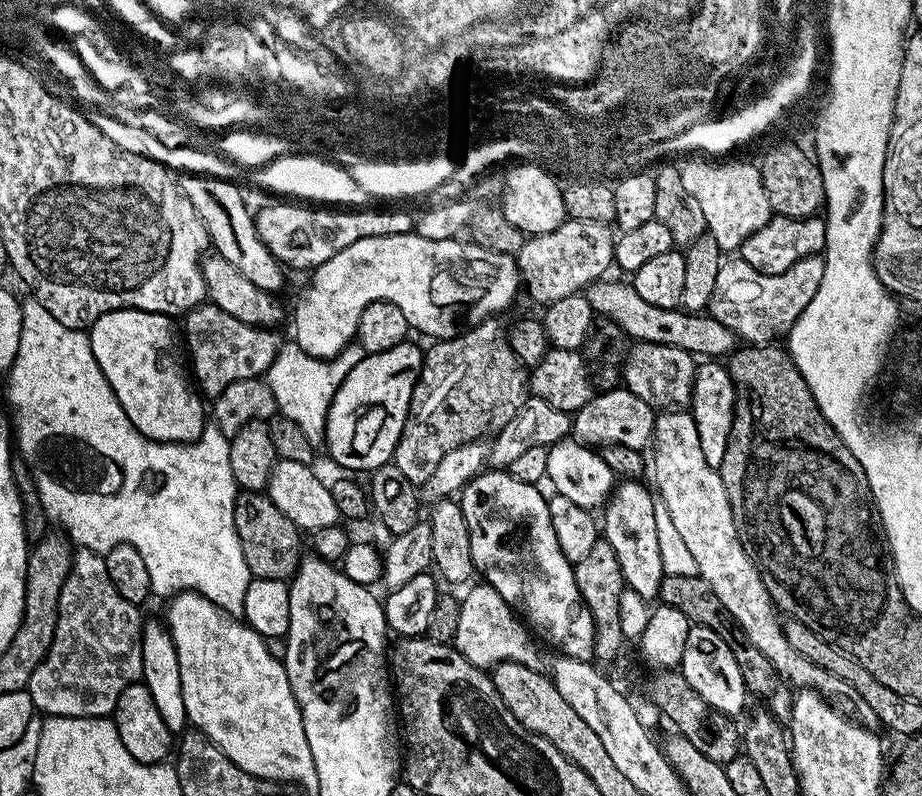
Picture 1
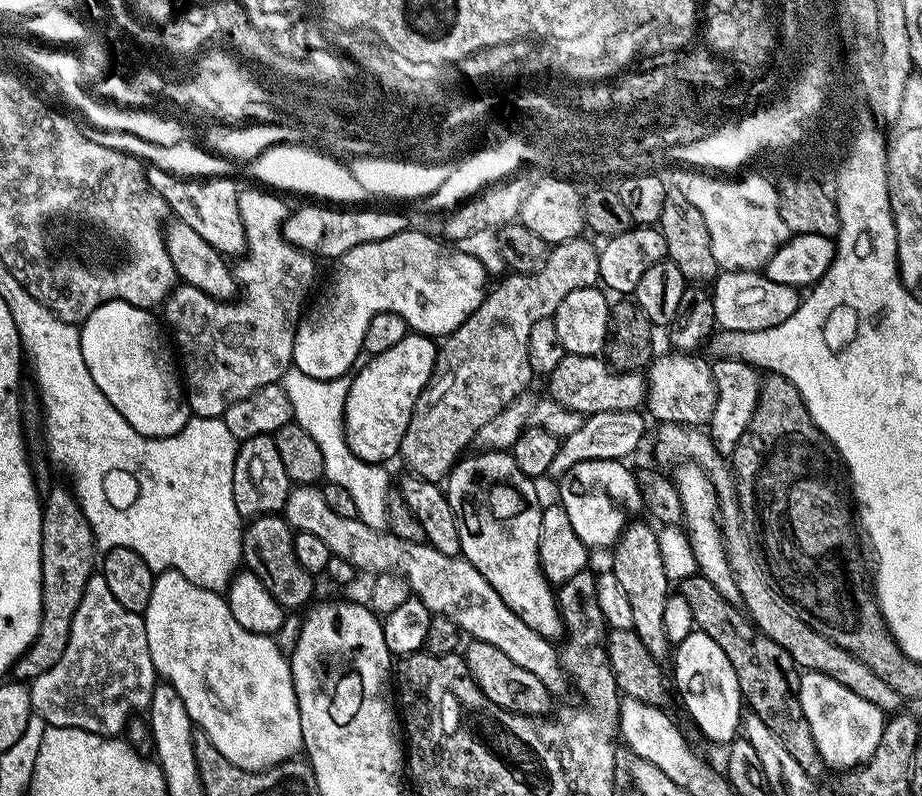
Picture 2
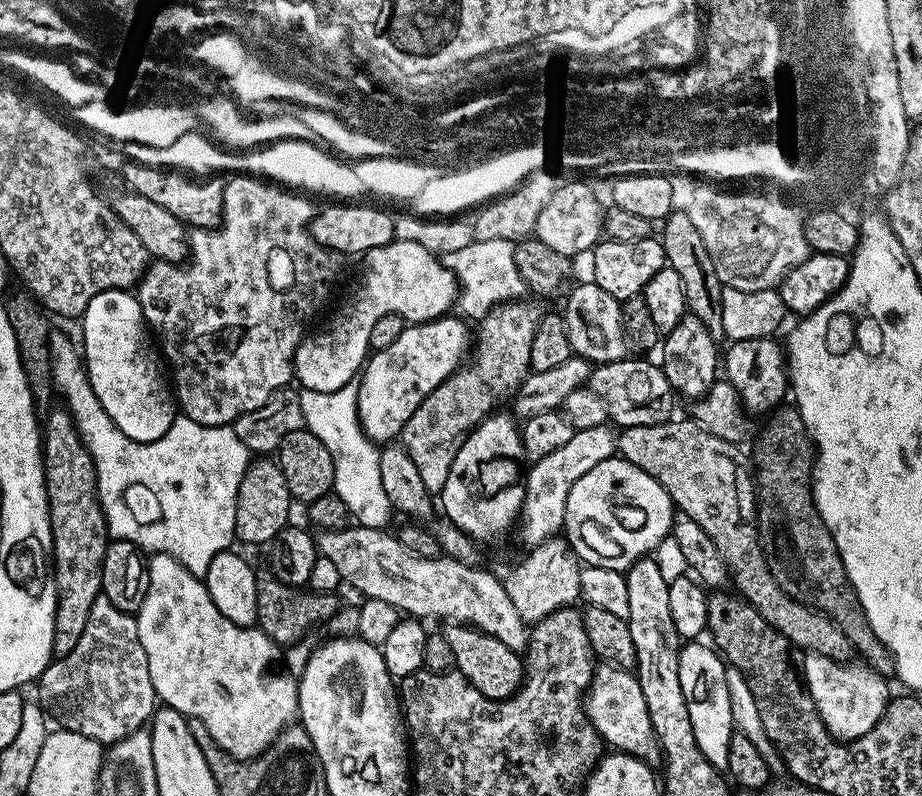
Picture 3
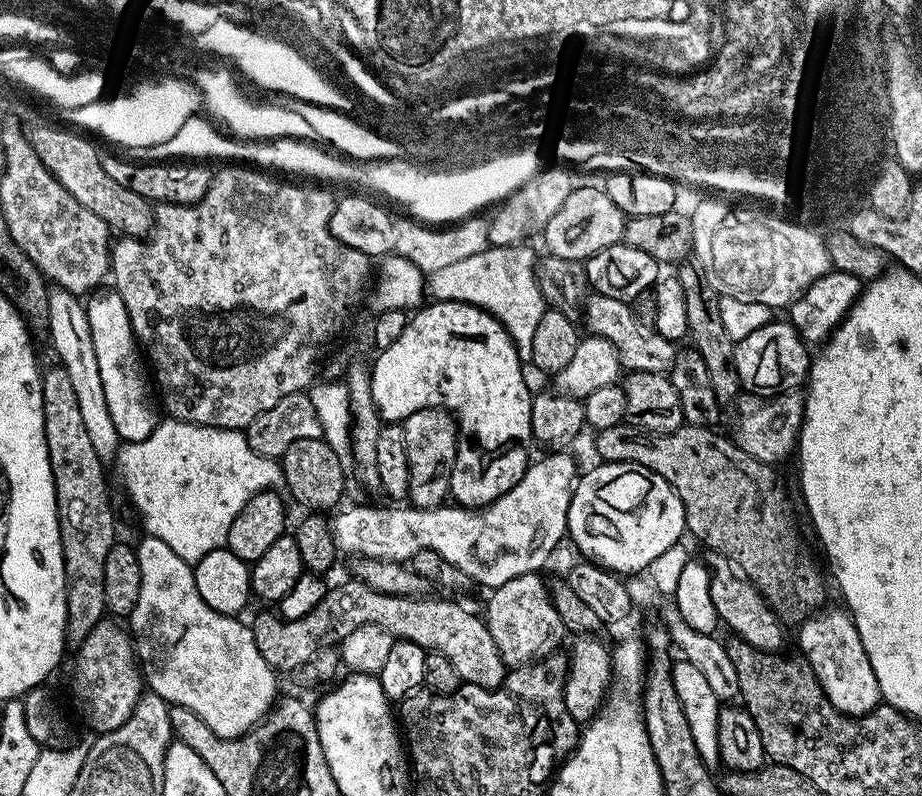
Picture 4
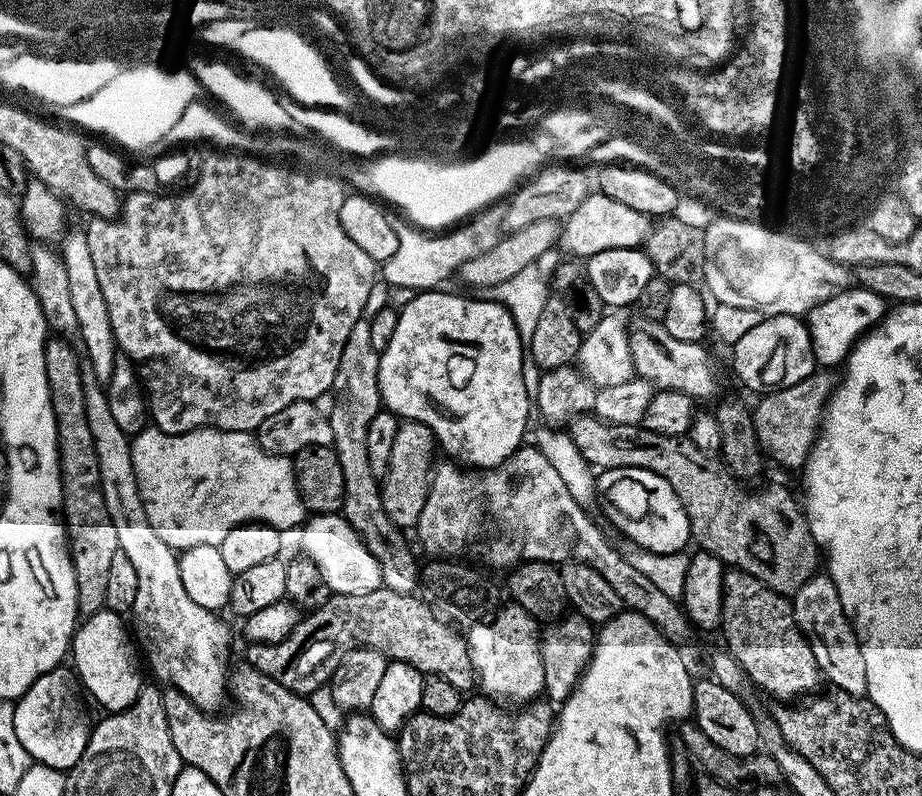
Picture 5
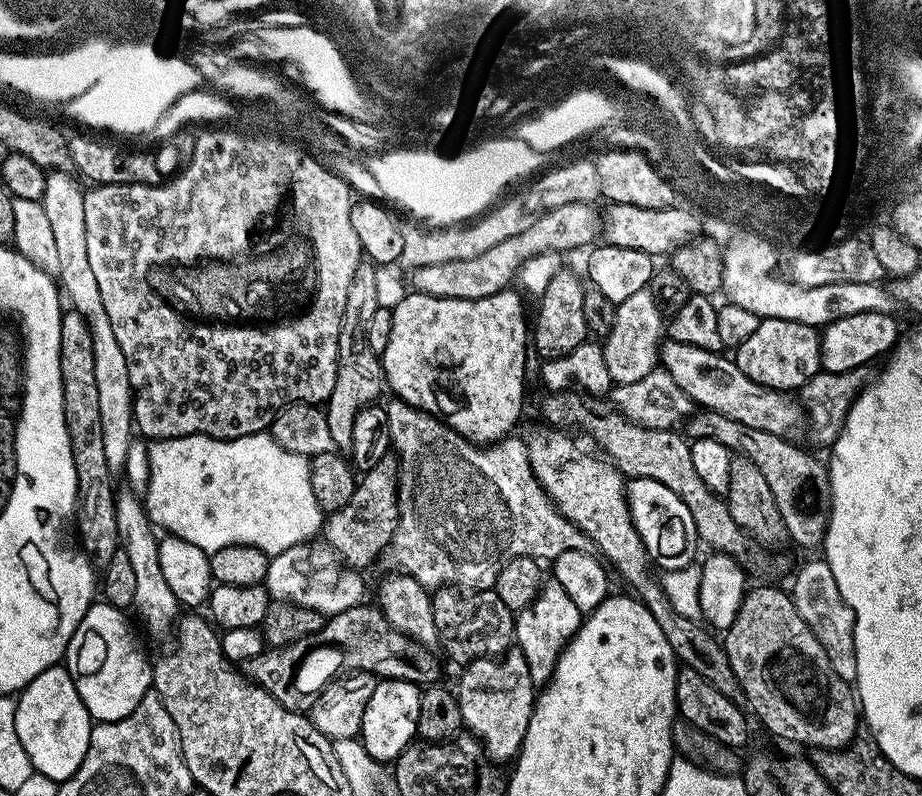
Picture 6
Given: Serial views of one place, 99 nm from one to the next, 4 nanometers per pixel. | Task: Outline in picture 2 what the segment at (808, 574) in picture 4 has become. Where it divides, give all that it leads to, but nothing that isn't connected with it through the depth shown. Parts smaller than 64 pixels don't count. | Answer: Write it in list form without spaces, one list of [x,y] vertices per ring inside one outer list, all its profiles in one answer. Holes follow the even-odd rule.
[[[660,424],[656,432],[656,456],[664,464],[691,462],[702,468],[716,491],[719,504],[718,521],[721,534],[724,536],[725,552],[728,555],[730,570],[738,586],[739,603],[749,620],[752,621],[761,636],[770,638],[784,652],[789,661],[797,664],[797,669],[805,672],[826,674],[826,678],[834,678],[834,682],[842,682],[846,690],[854,690],[858,698],[866,698],[866,702],[878,706],[885,714],[895,714],[901,711],[902,698],[894,686],[882,682],[866,662],[854,658],[842,646],[830,642],[822,634],[815,632],[803,615],[786,607],[779,592],[770,583],[766,569],[754,547],[754,540],[746,531],[744,514],[740,511],[740,498],[736,495],[736,477],[729,461],[712,443],[712,437],[707,431],[696,426],[682,424]],[[745,532],[745,533],[744,533]],[[753,548],[753,549],[752,549]],[[785,608],[785,609],[784,609]],[[788,611],[788,612],[787,612]],[[796,615],[796,616],[795,616]]]

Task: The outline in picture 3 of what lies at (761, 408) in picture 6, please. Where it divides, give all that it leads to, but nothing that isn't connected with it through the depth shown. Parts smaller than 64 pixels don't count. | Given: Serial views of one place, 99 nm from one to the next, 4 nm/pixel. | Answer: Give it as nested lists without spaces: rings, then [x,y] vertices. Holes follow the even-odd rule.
[[[595,282],[580,284],[568,296],[562,307],[562,315],[566,324],[566,334],[570,337],[570,346],[575,355],[593,365],[623,360],[629,355],[630,345],[624,335],[624,323],[620,313],[621,301],[615,300],[602,286]]]

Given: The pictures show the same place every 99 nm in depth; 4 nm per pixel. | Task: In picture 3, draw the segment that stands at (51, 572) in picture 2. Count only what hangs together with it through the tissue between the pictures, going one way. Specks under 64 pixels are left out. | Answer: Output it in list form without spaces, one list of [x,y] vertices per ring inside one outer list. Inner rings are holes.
[[[53,407],[43,421],[42,455],[48,517],[52,527],[50,563],[56,577],[52,654],[59,658],[74,650],[78,638],[82,638],[86,618],[90,618],[90,606],[94,606],[102,594],[102,566],[110,537],[104,511],[96,496],[94,462],[67,407]]]

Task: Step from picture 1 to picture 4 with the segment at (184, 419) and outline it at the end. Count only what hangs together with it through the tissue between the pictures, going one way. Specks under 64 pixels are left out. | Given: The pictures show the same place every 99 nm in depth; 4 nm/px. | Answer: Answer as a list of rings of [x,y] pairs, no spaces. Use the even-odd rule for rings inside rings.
[[[115,290],[103,292],[96,294],[101,296],[93,295],[91,297],[93,300],[89,299],[86,304],[90,322],[90,338],[94,338],[94,354],[98,358],[98,374],[102,374],[102,390],[106,390],[106,406],[110,410],[110,418],[114,418],[114,430],[118,430],[121,441],[137,444],[140,440],[150,438],[150,434],[156,429],[158,423],[156,408],[152,405],[153,389],[150,387],[150,372],[142,359],[142,349],[132,332],[132,323],[126,314],[126,306],[122,298]]]

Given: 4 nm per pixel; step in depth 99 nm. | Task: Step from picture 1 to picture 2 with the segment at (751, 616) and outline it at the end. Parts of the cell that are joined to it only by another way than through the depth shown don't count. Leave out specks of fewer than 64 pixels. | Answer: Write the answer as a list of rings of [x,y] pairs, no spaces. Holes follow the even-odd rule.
[[[689,463],[681,465],[681,468],[674,476],[676,489],[682,499],[683,523],[688,534],[688,541],[691,543],[691,550],[694,552],[697,571],[699,575],[707,578],[712,586],[724,598],[732,603],[740,599],[738,586],[734,581],[733,571],[730,570],[728,555],[725,552],[724,536],[721,534],[718,521],[719,504],[716,491],[710,482],[708,475],[696,464]]]

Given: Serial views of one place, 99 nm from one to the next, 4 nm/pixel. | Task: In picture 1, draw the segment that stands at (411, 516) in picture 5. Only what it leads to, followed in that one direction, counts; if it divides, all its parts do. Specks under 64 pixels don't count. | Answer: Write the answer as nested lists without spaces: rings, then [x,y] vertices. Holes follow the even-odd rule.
[[[565,218],[546,234],[528,236],[515,258],[526,292],[528,288],[529,294],[544,306],[558,298],[583,293],[589,284],[597,283],[603,277],[600,275],[613,267],[615,254],[614,232],[605,221]],[[489,318],[458,336],[437,339],[433,343],[436,345],[424,352],[424,365],[412,386],[407,422],[394,457],[398,470],[412,484],[424,485],[430,474],[438,470],[438,462],[456,454],[463,444],[506,426],[518,414],[518,406],[528,399],[528,376],[524,373],[527,371],[514,354],[506,328],[498,321]],[[452,397],[451,408],[440,407]]]

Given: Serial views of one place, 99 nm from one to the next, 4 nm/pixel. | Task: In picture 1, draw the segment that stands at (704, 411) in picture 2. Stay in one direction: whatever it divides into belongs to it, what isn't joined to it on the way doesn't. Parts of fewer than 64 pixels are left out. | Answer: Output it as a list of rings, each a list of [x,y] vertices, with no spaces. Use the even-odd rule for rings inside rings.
[[[636,342],[628,349],[622,369],[622,384],[655,410],[680,410],[691,405],[697,367],[691,352],[665,344]]]

